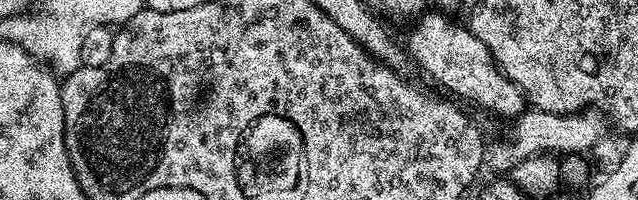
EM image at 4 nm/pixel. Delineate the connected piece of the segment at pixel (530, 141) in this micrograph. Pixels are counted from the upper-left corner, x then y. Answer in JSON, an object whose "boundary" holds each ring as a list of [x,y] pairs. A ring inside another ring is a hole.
{"boundary":[[[534,107],[528,108],[520,117],[514,118],[511,129],[511,135],[505,141],[495,141],[486,146],[485,149],[485,165],[489,170],[496,169],[496,174],[503,175],[510,171],[513,167],[517,167],[517,163],[521,163],[521,159],[529,159],[536,153],[559,155],[583,155],[586,149],[591,149],[609,130],[609,121],[604,114],[600,113],[594,107],[580,109],[577,113],[546,113]]]}

